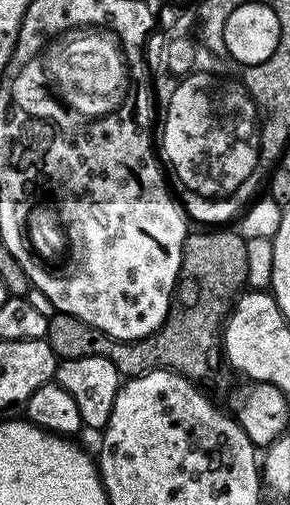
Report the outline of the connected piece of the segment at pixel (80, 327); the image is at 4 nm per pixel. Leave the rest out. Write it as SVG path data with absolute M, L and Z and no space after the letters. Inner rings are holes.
M192 229L183 241L183 255L179 279L175 282L175 295L171 298L171 307L167 318L149 336L139 338L135 342L115 342L107 334L97 328L85 324L85 320L77 320L77 316L55 313L47 320L47 342L53 348L56 359L77 360L81 356L105 356L105 360L113 360L113 368L124 379L136 378L148 374L150 370L171 370L174 374L189 379L200 388L215 386L223 378L225 355L223 352L223 327L227 316L235 305L237 295L247 286L249 272L249 256L247 255L247 239L242 238L238 229L231 230L195 230Z

